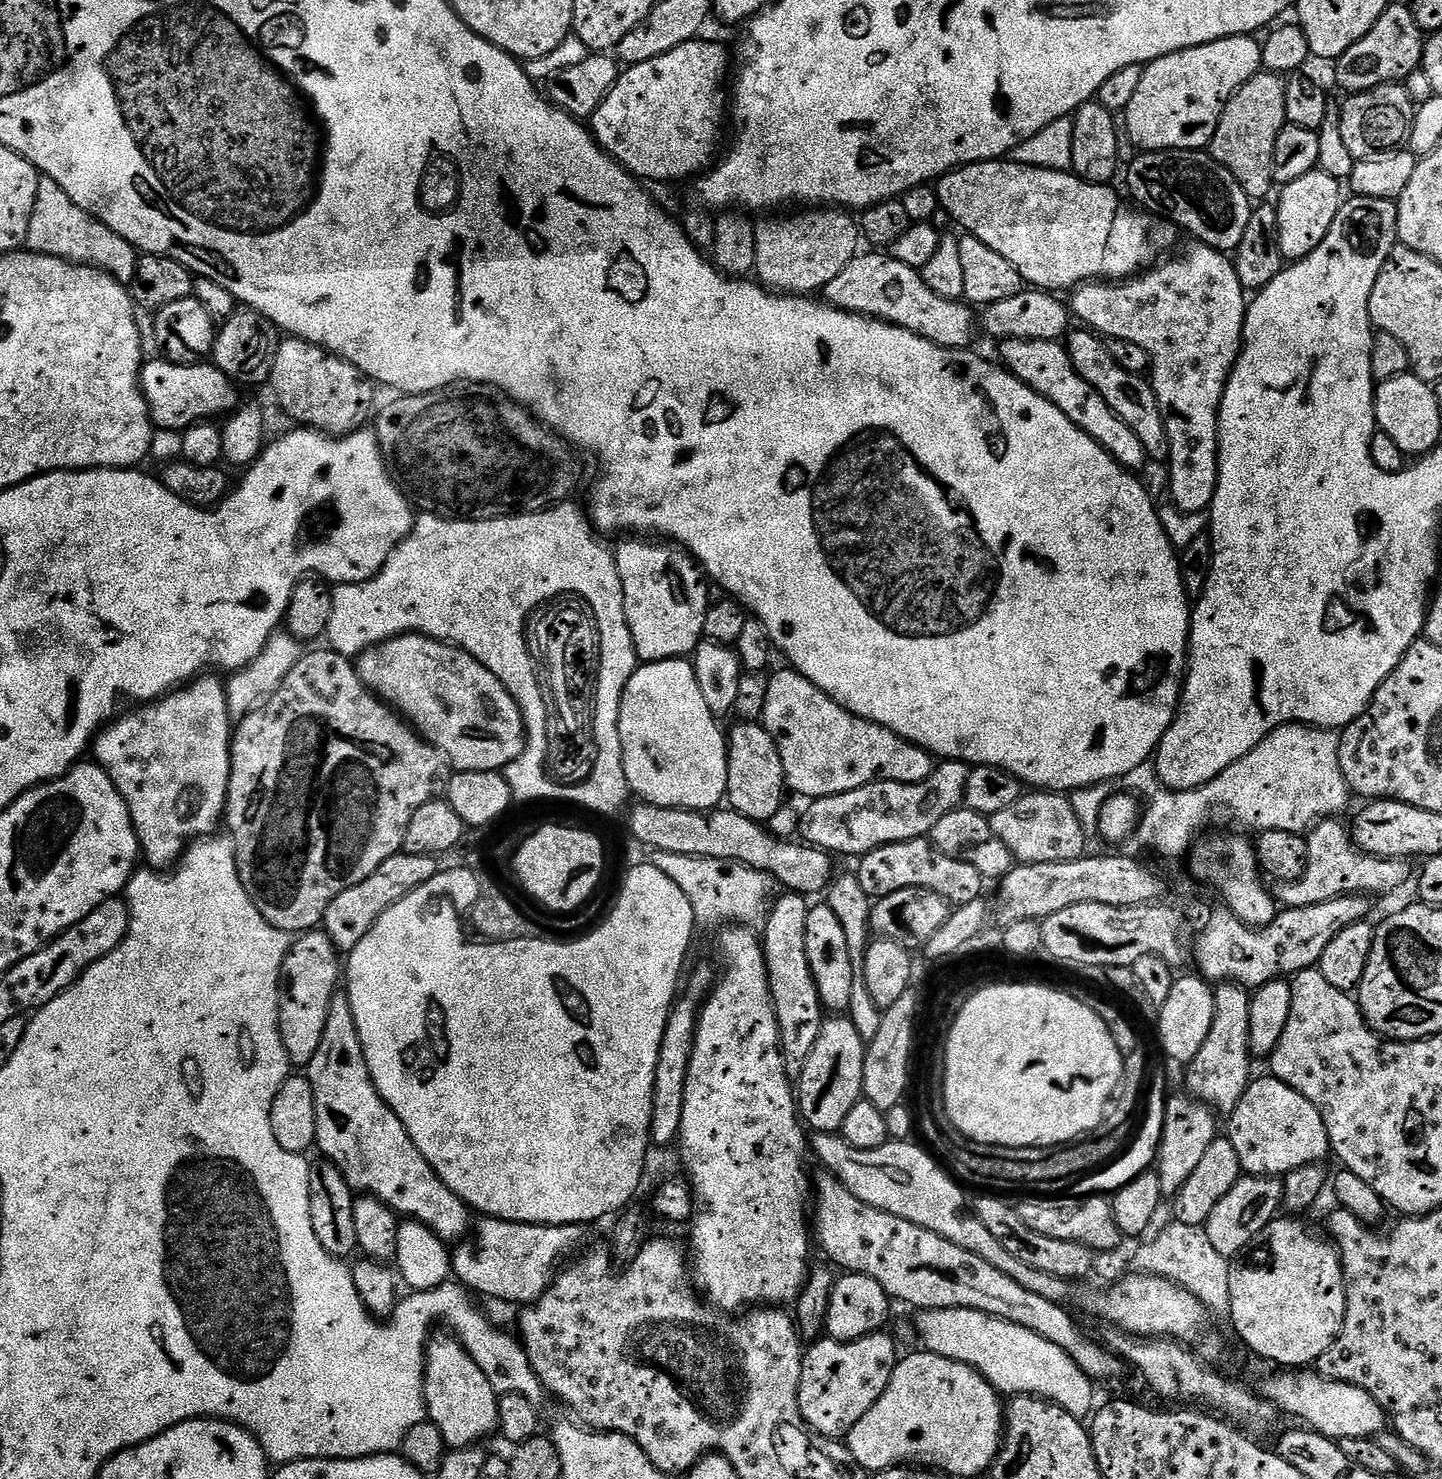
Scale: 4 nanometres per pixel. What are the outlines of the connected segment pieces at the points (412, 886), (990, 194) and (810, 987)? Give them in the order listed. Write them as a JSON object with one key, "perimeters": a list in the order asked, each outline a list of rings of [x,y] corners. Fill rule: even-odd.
{"perimeters":[[[[402,850],[397,856],[386,858],[386,862],[382,862],[382,866],[378,866],[378,870],[370,874],[370,878],[358,882],[358,886],[350,886],[350,890],[342,890],[342,894],[338,894],[338,898],[334,898],[330,906],[326,906],[322,925],[322,931],[330,938],[336,951],[341,954],[352,953],[358,942],[362,942],[362,938],[370,934],[378,918],[382,918],[382,914],[390,910],[390,906],[406,898],[406,894],[418,890],[418,886],[430,882],[430,878],[437,874],[436,859],[434,856],[410,854]]],[[[1011,158],[954,168],[935,185],[941,209],[950,214],[953,225],[961,224],[967,235],[986,242],[990,250],[1002,254],[1018,270],[1025,285],[1053,294],[1064,294],[1089,282],[1123,282],[1135,277],[1151,269],[1161,259],[1160,252],[1175,242],[1178,232],[1171,223],[1154,222],[1151,215],[1137,210],[1131,203],[1124,204],[1114,189],[1106,184],[1088,184],[1071,171],[1035,168],[1017,164]]],[[[785,891],[784,896],[777,895],[771,905],[765,926],[762,929],[764,961],[770,982],[770,994],[774,998],[774,1014],[778,1018],[780,1031],[780,1051],[784,1054],[784,1065],[789,1077],[799,1077],[804,1068],[810,1050],[814,1050],[814,1042],[818,1042],[818,1030],[822,1030],[826,1019],[826,1009],[820,1003],[818,982],[814,982],[814,970],[810,970],[810,958],[806,958],[806,918],[810,907],[809,901],[798,892]]]]}

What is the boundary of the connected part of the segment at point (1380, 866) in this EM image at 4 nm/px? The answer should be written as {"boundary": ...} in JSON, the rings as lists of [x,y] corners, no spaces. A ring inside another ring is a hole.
{"boundary":[[[1336,818],[1321,820],[1307,833],[1308,869],[1300,880],[1283,885],[1278,892],[1279,899],[1289,908],[1305,908],[1318,902],[1333,900],[1339,896],[1373,894],[1372,892],[1392,892],[1408,876],[1407,863],[1396,858],[1369,856],[1360,851],[1352,840],[1349,829],[1340,825]]]}

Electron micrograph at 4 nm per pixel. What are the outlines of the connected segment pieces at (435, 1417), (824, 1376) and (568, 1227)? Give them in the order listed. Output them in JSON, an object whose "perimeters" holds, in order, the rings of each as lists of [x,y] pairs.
{"perimeters":[[[[444,1330],[437,1331],[424,1349],[424,1407],[427,1419],[436,1424],[438,1430],[442,1430],[444,1443],[452,1450],[479,1445],[484,1442],[480,1440],[486,1439],[498,1428],[498,1394],[490,1378],[482,1374],[478,1362],[474,1362],[472,1355],[463,1348],[459,1340]]],[[[884,1330],[871,1332],[866,1338],[850,1342],[820,1338],[809,1347],[813,1347],[809,1352],[807,1349],[803,1353],[798,1402],[804,1423],[817,1437],[832,1442],[843,1441],[858,1418],[882,1398],[898,1363],[898,1341],[895,1335],[888,1333],[887,1336],[886,1333]]],[[[484,1216],[477,1224],[475,1221],[474,1236],[475,1232],[476,1248],[472,1244],[461,1243],[461,1248],[452,1252],[452,1276],[473,1293],[481,1292],[492,1300],[505,1300],[515,1306],[531,1306],[552,1283],[561,1263],[559,1260],[571,1248],[579,1246],[585,1229],[578,1224],[519,1224],[513,1220],[500,1220],[496,1216]]]]}

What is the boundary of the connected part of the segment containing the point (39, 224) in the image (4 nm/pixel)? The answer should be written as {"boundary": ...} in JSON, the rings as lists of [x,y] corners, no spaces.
{"boundary":[[[41,176],[38,182],[38,198],[30,214],[30,226],[26,241],[27,251],[46,254],[54,258],[69,260],[71,264],[87,264],[89,268],[101,268],[121,284],[131,285],[136,273],[138,250],[122,234],[110,230],[101,220],[95,220],[86,210],[82,210],[48,176]]]}

